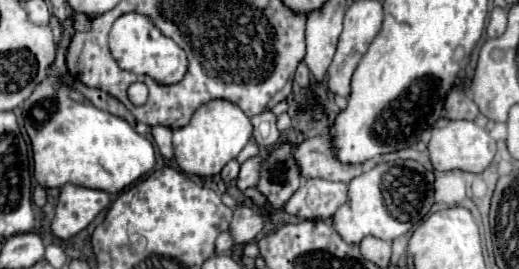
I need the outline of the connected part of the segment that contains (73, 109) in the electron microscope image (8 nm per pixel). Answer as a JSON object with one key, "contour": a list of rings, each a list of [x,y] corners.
{"contour":[[[66,18],[64,26],[64,40],[58,46],[58,56],[54,68],[48,74],[48,80],[42,82],[22,104],[26,132],[32,140],[34,150],[34,176],[44,188],[62,188],[66,182],[72,182],[76,186],[118,194],[154,168],[154,146],[146,136],[140,136],[126,120],[98,110],[86,100],[70,100],[66,86],[54,90],[54,76],[58,72],[66,72],[64,54],[70,44],[70,36],[74,34],[70,18]]]}

